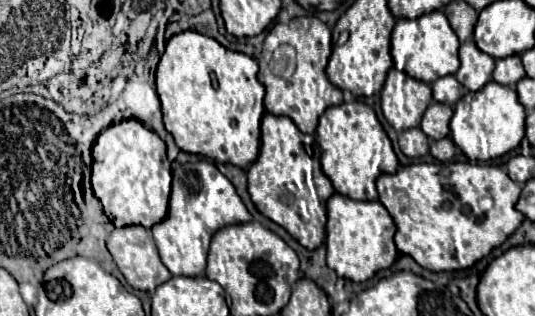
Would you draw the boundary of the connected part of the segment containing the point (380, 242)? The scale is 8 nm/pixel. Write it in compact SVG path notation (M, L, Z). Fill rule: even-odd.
M343 194L327 200L327 266L341 278L367 282L379 270L387 270L399 256L395 242L395 224L381 202L357 202Z

